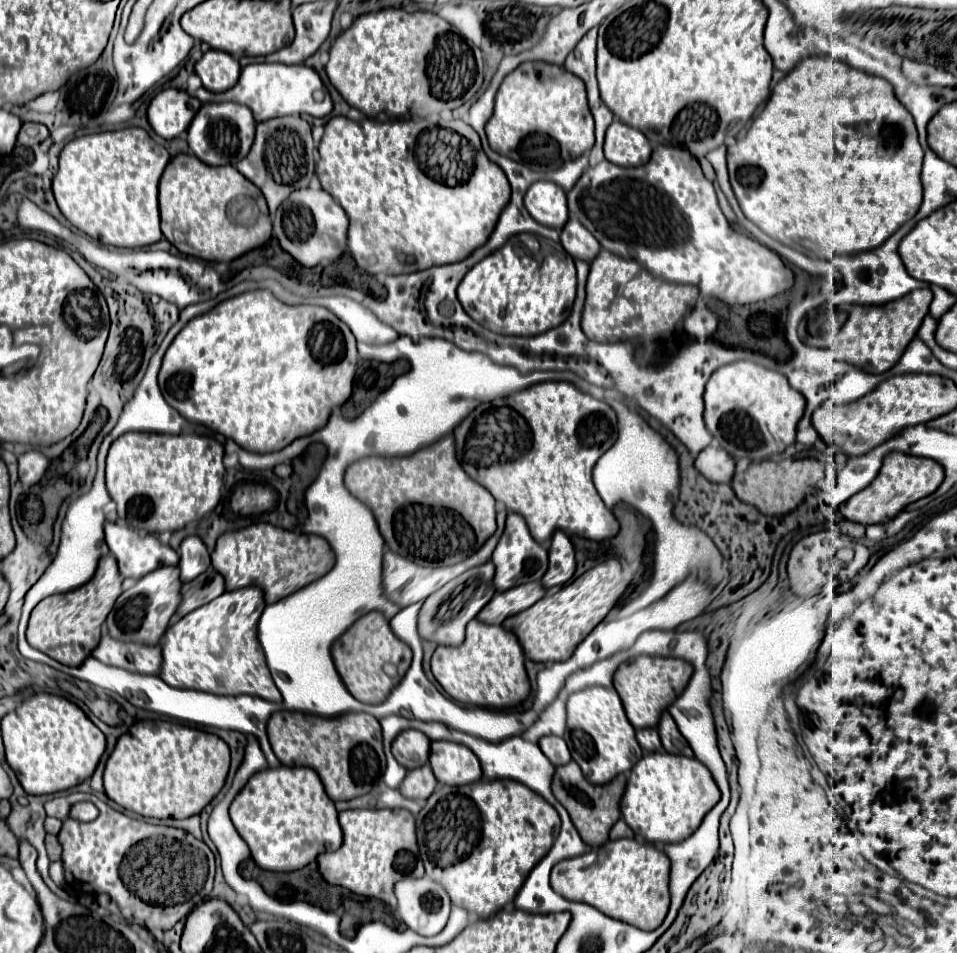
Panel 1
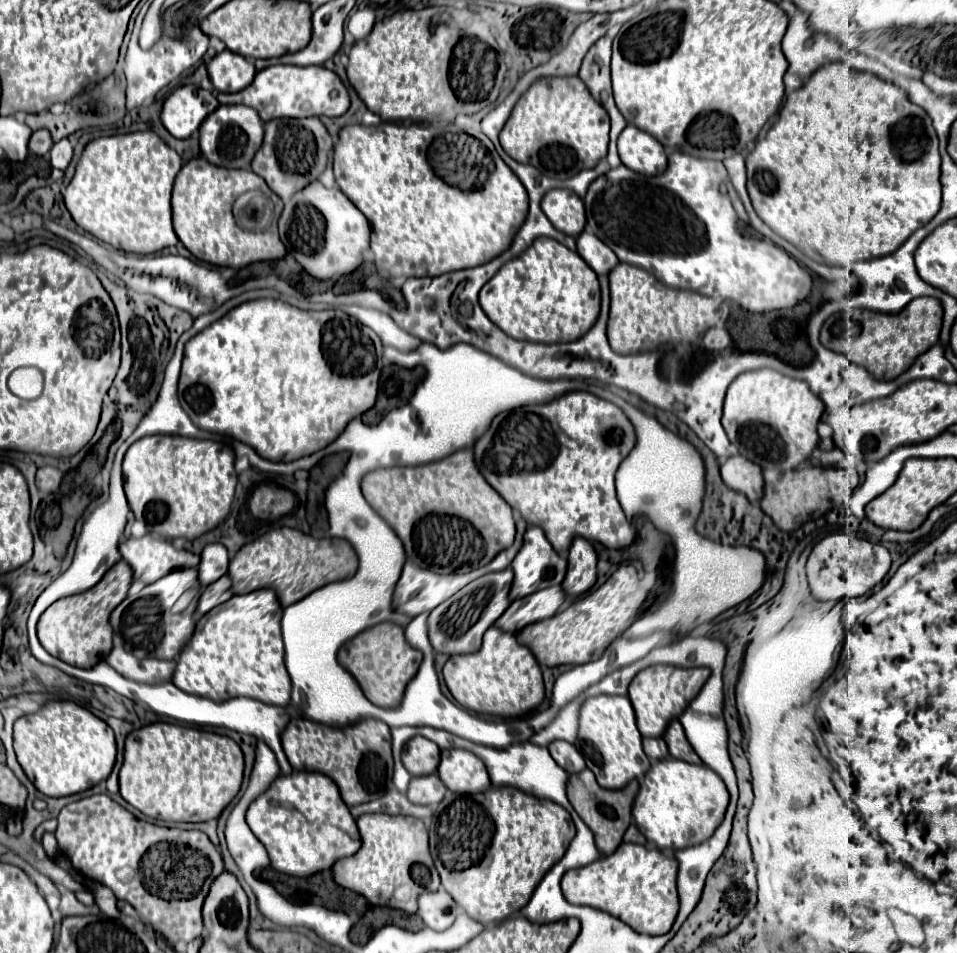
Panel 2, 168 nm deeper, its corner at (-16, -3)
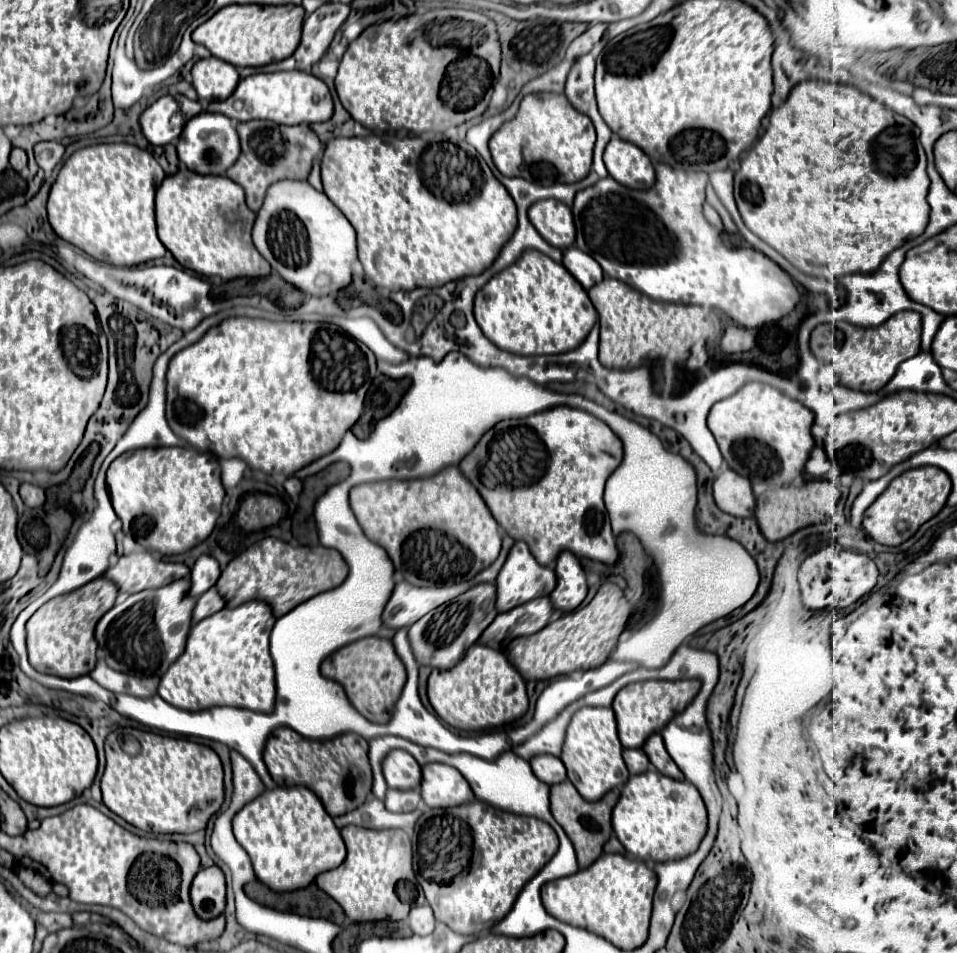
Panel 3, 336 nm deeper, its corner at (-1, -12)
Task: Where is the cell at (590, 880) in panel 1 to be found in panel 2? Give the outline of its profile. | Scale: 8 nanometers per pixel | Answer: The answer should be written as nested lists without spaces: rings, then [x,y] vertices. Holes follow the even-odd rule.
[[[620,844],[614,854],[602,856],[584,868],[568,870],[562,876],[562,894],[570,904],[608,912],[636,932],[660,936],[672,928],[678,914],[676,874],[678,862],[660,850],[640,844]]]

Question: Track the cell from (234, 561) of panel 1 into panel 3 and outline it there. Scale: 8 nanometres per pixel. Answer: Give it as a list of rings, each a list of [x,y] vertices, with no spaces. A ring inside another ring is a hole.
[[[265,537],[251,545],[247,551],[237,555],[229,565],[223,569],[217,591],[225,599],[227,607],[237,607],[245,601],[259,599],[265,601],[275,617],[283,617],[299,603],[319,595],[325,591],[325,567],[327,565],[327,591],[339,587],[339,583],[347,577],[347,563],[335,549],[325,547],[291,547],[289,543]]]

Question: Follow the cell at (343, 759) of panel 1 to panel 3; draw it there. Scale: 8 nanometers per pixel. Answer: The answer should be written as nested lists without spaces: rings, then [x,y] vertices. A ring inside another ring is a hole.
[[[279,727],[267,741],[263,761],[277,785],[309,787],[321,799],[327,813],[331,817],[337,817],[361,807],[371,793],[373,775],[367,753],[367,741],[355,733],[345,733],[325,741],[313,741],[297,735],[297,731],[289,727]]]

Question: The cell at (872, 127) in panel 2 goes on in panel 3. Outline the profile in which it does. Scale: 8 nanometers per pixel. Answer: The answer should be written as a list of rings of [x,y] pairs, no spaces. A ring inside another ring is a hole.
[[[823,79],[801,81],[797,87],[793,87],[787,101],[781,107],[771,111],[769,127],[765,135],[747,151],[747,155],[741,159],[741,169],[735,173],[735,201],[747,229],[753,231],[757,237],[761,237],[775,251],[779,251],[801,273],[807,273],[811,277],[825,277],[831,281],[847,273],[875,271],[891,251],[901,247],[905,241],[921,235],[929,221],[929,203],[925,199],[927,189],[929,189],[927,159],[919,141],[919,129],[909,119],[889,111],[883,103],[865,95],[854,85],[831,83]]]

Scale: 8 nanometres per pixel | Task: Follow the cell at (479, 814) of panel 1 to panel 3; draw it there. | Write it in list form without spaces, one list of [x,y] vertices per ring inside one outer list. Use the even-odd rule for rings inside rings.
[[[471,801],[447,809],[423,809],[423,815],[415,825],[415,837],[413,869],[417,881],[435,911],[435,919],[461,935],[477,935],[497,925],[511,911],[525,883],[545,867],[559,847],[557,833],[549,823],[501,811],[485,801]]]

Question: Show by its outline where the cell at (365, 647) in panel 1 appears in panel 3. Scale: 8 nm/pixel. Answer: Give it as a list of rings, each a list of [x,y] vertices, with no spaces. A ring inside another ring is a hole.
[[[365,637],[365,639],[353,641],[349,645],[337,649],[333,655],[329,655],[321,663],[321,673],[325,677],[341,683],[351,705],[373,723],[389,721],[393,705],[399,699],[401,689],[407,679],[405,665],[397,657],[393,643],[389,639],[381,639],[381,637]]]

